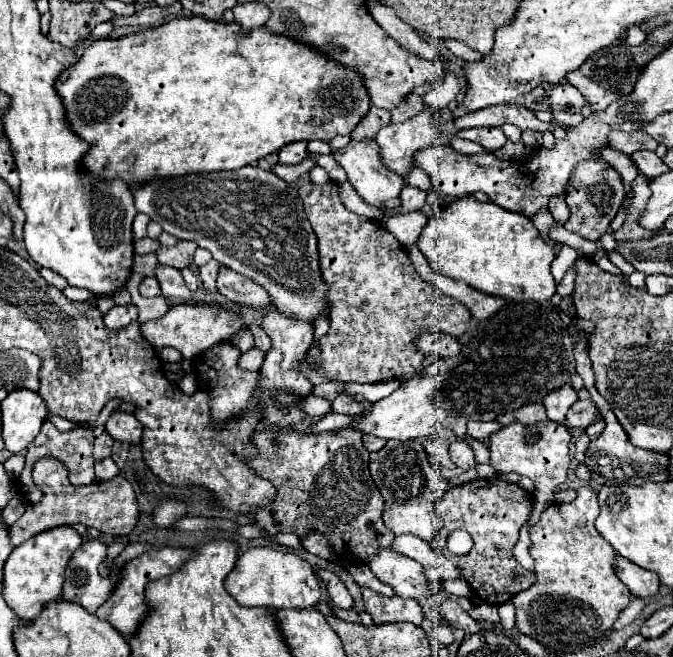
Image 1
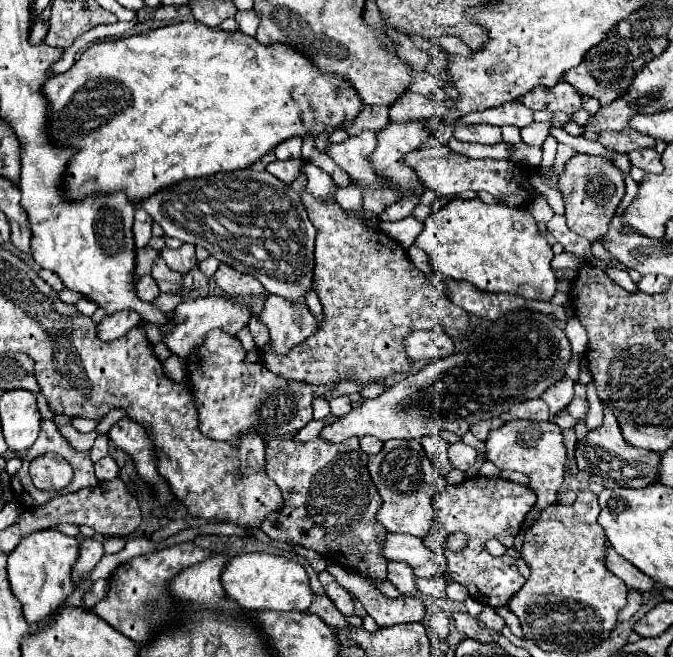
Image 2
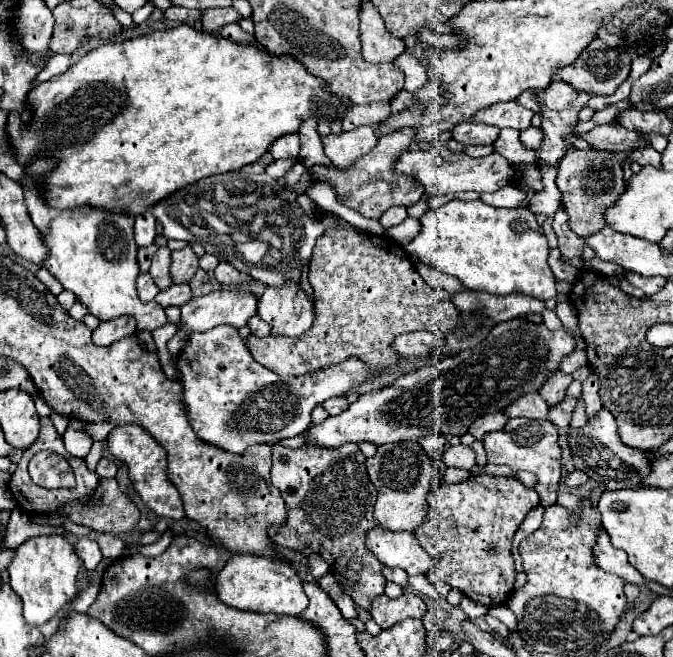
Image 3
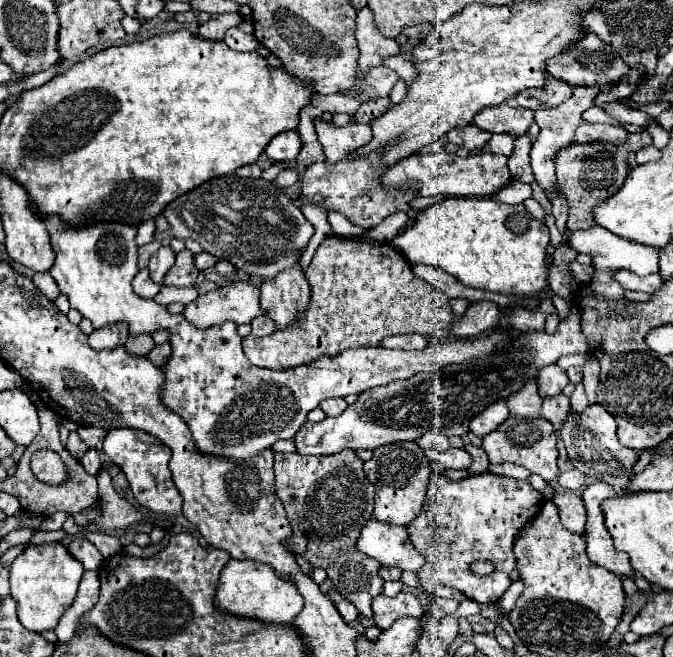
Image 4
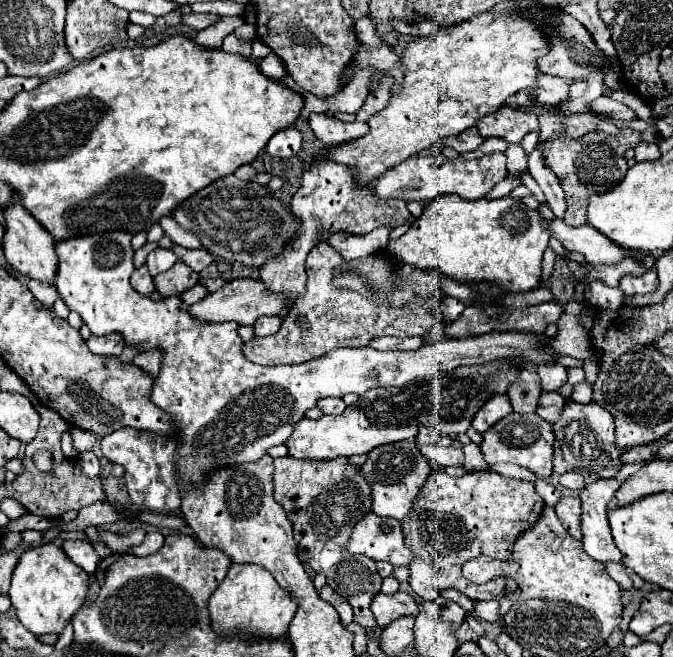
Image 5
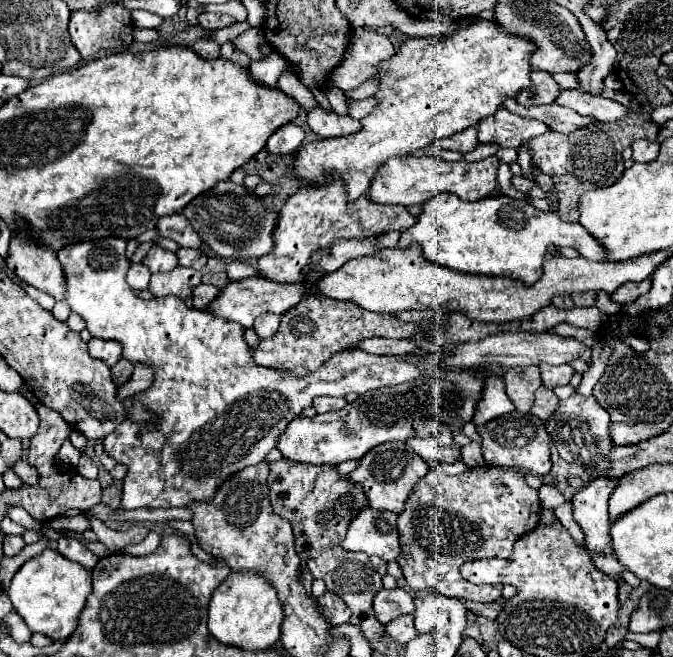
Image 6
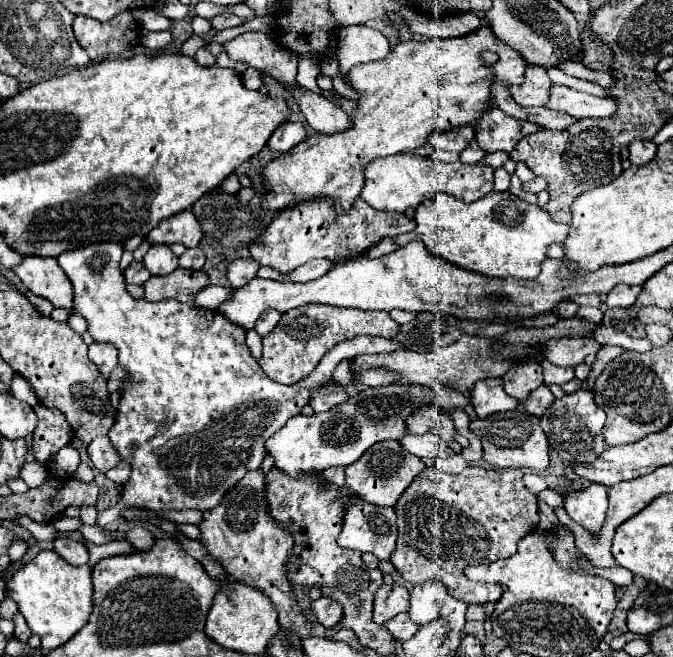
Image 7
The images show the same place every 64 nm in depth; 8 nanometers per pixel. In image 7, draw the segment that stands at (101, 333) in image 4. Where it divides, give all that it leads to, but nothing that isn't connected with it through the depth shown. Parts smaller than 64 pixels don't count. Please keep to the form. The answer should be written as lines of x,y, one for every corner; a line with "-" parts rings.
94,342
88,350
88,358
98,366
98,372
108,378
110,372
116,368
118,364
118,350
112,344
100,344

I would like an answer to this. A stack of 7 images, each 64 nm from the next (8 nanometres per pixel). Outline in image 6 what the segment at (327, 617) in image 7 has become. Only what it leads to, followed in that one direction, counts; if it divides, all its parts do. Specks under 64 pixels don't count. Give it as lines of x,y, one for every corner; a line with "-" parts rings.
326,592
324,596
316,598
316,604
320,606
324,618
330,624
334,624
334,626
348,622
350,616
352,616
352,612
348,612
348,606
344,604
344,600
340,600
338,596
334,596
332,592

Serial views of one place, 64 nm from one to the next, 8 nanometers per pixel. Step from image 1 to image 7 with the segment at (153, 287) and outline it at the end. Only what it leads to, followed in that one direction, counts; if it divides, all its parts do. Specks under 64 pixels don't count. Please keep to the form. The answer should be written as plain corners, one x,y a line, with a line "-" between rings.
132,262
126,270
124,270
124,278
128,284
138,284
142,286
148,278
150,278
150,272
144,268
142,262

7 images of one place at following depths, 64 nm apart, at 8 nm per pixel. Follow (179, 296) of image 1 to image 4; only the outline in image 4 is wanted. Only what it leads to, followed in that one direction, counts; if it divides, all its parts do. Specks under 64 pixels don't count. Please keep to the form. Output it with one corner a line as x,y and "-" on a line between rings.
162,246
156,254
152,254
150,264
148,264
148,270
150,270
150,276
152,276
152,280
156,284
162,284
162,278
172,268
174,258
176,258
176,254
168,246

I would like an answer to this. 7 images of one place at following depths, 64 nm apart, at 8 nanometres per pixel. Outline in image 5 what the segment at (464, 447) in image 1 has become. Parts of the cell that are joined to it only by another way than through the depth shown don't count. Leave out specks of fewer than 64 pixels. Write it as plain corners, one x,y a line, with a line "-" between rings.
416,444
416,448
430,460
434,460
436,464
440,466
460,466
464,462
464,452
460,448
454,448
454,446
448,446
448,448
442,448
442,446
436,446
436,444

